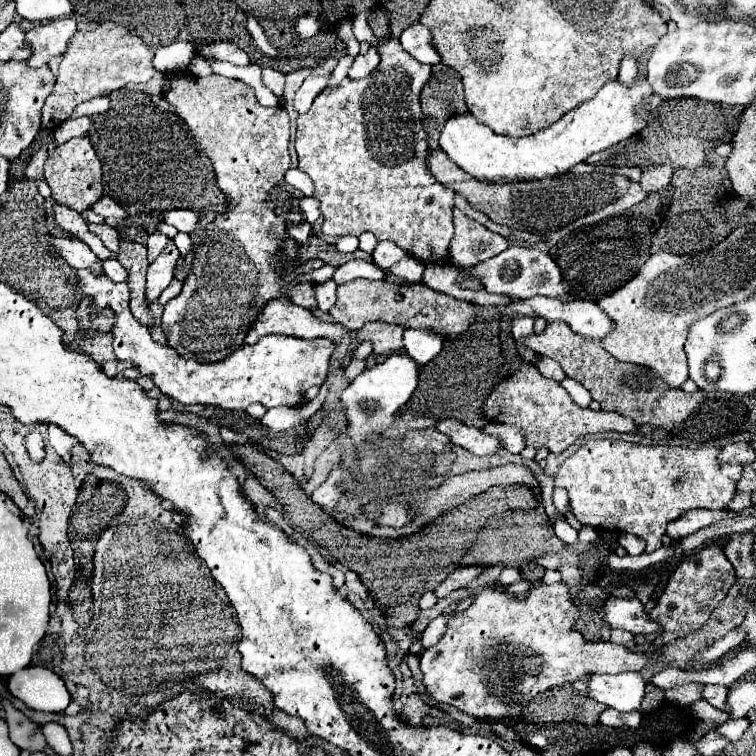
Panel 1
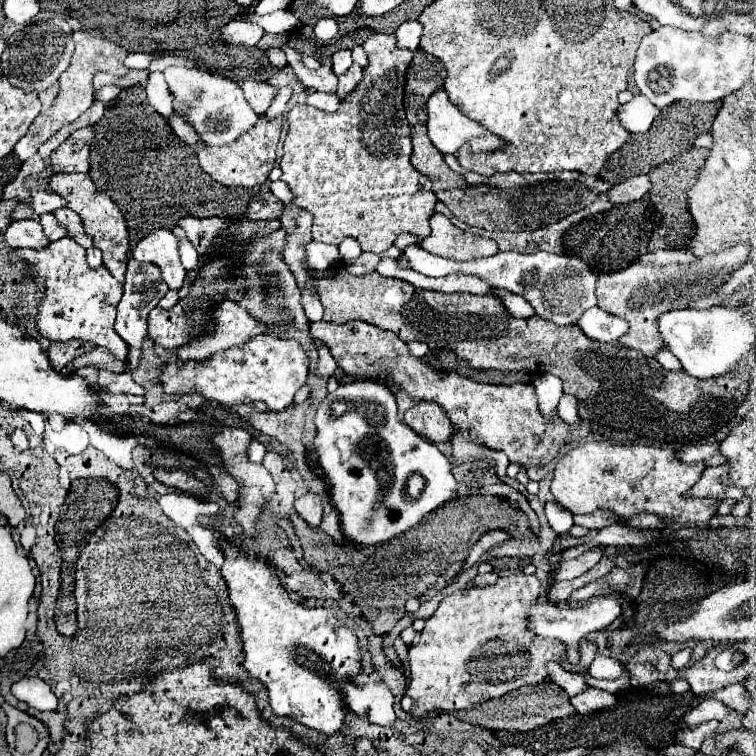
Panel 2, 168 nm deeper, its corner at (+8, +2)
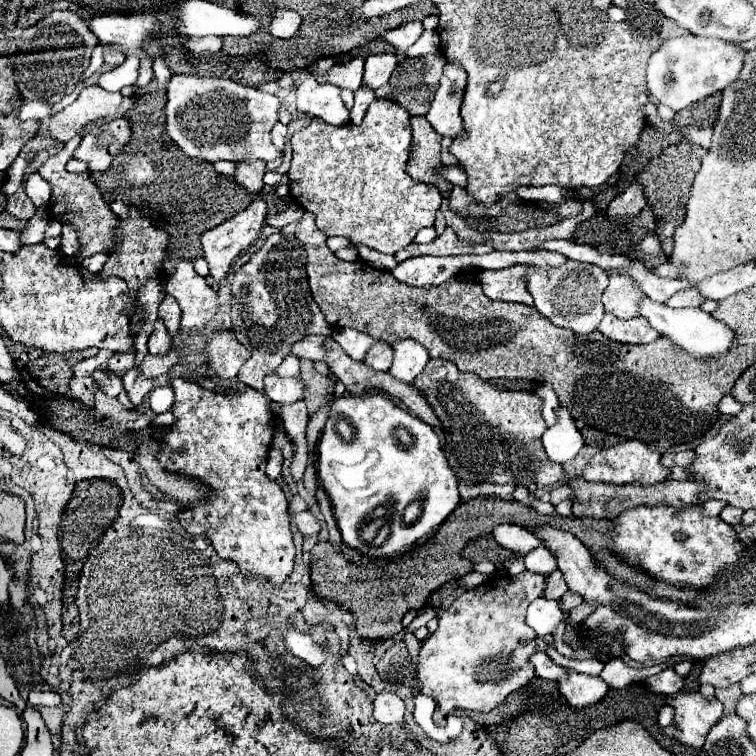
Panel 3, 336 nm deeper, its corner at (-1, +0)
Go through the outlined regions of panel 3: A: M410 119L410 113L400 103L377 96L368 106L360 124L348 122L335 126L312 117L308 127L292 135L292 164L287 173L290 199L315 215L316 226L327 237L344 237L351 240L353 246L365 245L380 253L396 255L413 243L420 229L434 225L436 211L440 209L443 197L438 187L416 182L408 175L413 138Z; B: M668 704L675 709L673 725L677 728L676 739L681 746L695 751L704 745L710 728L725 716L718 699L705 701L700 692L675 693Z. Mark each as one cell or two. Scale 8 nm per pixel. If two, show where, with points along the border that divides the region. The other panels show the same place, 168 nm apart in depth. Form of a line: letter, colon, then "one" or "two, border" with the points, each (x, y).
A: one
B: one

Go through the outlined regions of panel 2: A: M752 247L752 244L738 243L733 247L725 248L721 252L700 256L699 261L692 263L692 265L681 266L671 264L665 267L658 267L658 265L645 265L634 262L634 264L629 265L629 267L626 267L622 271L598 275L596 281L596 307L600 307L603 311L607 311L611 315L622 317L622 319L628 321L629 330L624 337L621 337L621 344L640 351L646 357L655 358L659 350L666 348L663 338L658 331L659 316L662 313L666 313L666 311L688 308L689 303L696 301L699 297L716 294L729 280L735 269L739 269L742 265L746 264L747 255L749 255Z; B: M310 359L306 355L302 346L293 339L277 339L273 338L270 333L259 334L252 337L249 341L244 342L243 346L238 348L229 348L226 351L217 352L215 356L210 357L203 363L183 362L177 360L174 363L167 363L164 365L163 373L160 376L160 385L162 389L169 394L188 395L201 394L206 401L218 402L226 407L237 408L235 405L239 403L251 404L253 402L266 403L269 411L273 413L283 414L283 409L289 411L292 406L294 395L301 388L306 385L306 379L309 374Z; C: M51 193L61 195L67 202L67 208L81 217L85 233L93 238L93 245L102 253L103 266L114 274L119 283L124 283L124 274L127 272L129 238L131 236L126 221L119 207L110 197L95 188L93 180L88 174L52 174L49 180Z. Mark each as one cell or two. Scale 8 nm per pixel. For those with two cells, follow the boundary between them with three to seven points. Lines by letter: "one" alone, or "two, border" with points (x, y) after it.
A: one
B: one
C: one

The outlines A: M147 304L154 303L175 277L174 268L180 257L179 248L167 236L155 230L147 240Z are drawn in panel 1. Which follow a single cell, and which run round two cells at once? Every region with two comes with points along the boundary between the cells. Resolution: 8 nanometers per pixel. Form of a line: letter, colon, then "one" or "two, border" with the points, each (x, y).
A: two, border (168, 239), (160, 253), (149, 263)

